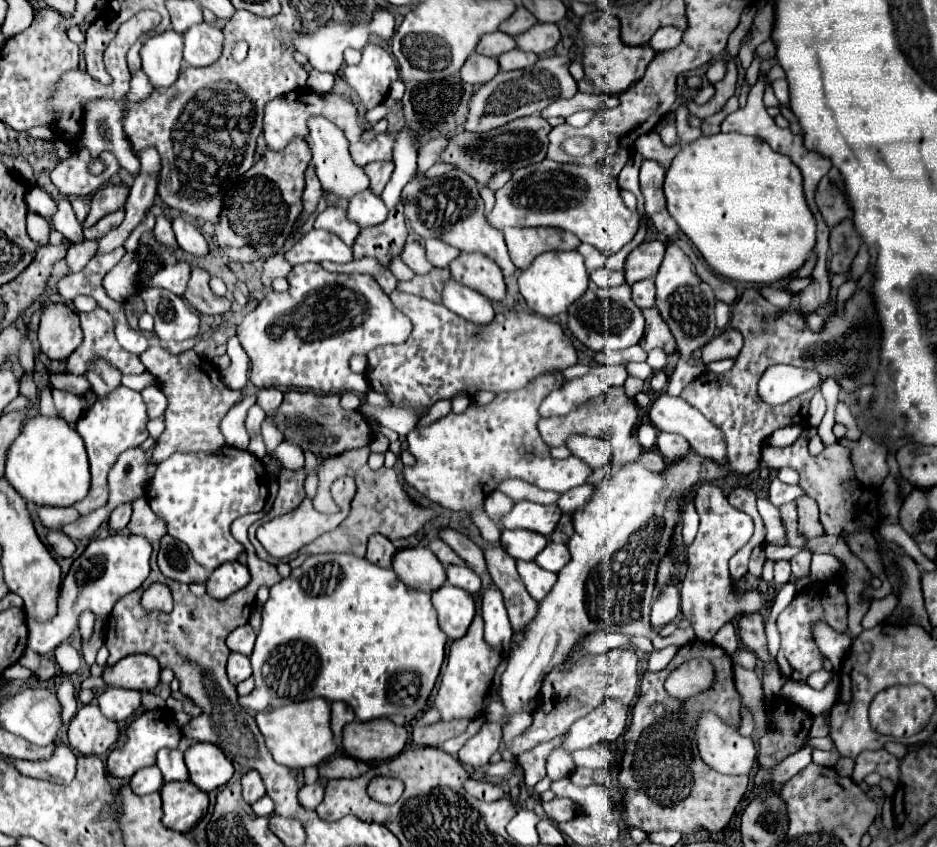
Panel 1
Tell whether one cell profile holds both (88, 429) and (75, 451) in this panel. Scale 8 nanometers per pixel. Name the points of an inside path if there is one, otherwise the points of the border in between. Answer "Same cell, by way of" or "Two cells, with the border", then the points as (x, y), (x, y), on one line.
Two cells, with the border (74, 507), (78, 501), (87, 497), (91, 485), (88, 454), (85, 443), (76, 430)

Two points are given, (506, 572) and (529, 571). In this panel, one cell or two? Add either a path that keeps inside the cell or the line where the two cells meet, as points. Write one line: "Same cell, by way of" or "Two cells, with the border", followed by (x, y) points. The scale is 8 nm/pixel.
Two cells, with the border (516, 561), (517, 572), (519, 573), (521, 580), (524, 582), (527, 592), (529, 592), (529, 594), (535, 600), (537, 600), (538, 603)

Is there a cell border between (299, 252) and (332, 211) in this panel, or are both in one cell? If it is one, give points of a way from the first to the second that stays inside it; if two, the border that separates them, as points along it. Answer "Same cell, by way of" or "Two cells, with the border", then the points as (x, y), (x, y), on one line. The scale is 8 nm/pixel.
Two cells, with the border (314, 227), (316, 229), (326, 230), (327, 232), (333, 233), (335, 236), (338, 236), (346, 245), (352, 247)

